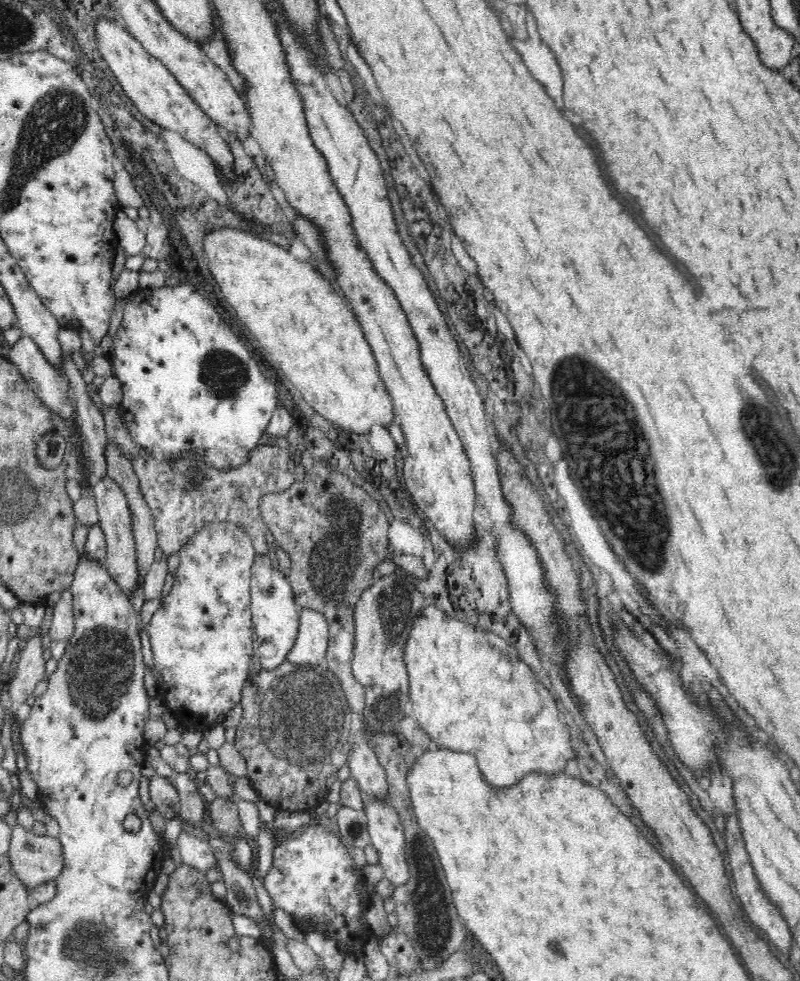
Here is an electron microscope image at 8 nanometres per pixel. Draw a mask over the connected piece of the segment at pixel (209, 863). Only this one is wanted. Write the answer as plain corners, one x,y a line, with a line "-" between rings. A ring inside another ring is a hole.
182,831
176,847
184,865
194,867
203,873
206,873
211,868
219,869
217,857
214,856
211,848
206,842
198,840
196,836

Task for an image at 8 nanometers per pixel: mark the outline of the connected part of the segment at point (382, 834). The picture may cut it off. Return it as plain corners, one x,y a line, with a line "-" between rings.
365,796
365,816
369,841
379,854
383,876
398,886
408,882
409,866
406,856
406,838
396,812
383,800

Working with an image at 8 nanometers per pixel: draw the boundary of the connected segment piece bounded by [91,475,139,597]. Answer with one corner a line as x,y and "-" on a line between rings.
102,475
96,483
92,484
91,493
97,504
97,514
99,525
107,547
105,558
105,567
115,580
116,585
122,589
122,592
129,597
131,594
137,594
139,586
138,561
136,561
135,538
133,535
131,507
127,501
126,491
116,483
114,479
107,475

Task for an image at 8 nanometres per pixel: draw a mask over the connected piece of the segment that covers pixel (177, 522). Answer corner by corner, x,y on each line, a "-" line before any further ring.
258,444
248,452
243,463
220,467
208,462
203,455
188,454
188,451
154,460
148,450
141,448
130,462
141,498
152,513
157,546
165,556
179,552
188,537
212,522
236,523
251,538
256,555
270,555
270,546
265,539
268,527
260,516
259,502
265,494
284,492
295,482
293,467
297,457
291,456
288,450
277,445

